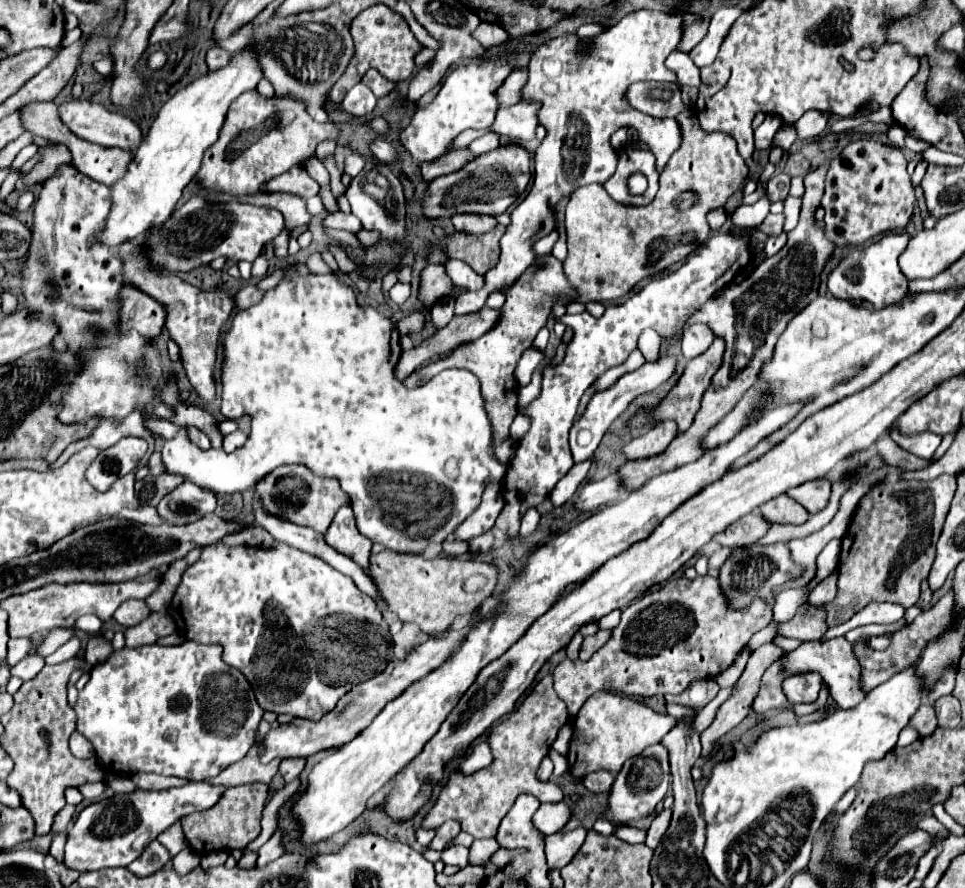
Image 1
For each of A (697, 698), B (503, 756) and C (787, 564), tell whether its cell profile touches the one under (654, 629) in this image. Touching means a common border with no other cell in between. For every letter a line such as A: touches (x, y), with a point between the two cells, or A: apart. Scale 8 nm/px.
A: touches (685, 688)
B: touches (560, 698)
C: touches (740, 607)

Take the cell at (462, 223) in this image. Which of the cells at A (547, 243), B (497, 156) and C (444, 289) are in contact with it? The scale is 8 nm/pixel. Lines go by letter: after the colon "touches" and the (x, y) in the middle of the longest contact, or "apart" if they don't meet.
A: apart
B: touches (472, 213)
C: apart

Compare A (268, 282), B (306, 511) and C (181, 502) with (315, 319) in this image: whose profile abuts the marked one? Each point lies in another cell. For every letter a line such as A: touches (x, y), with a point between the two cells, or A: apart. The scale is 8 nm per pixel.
A: touches (279, 282)
B: touches (313, 473)
C: touches (202, 487)

